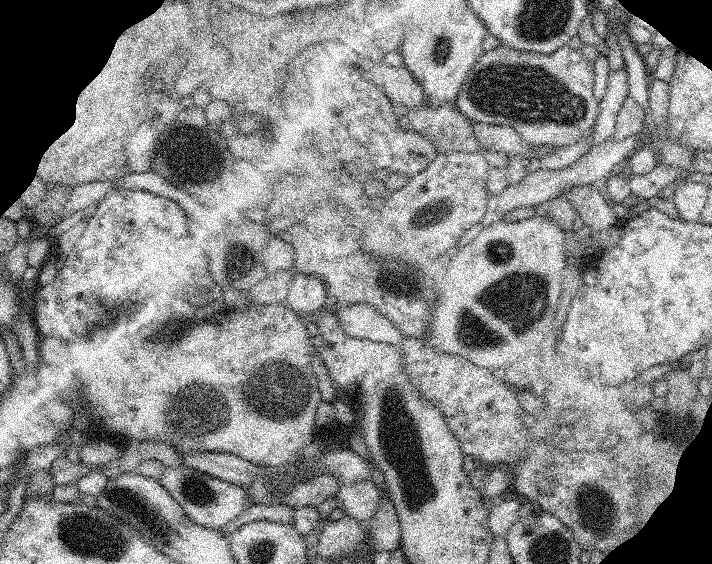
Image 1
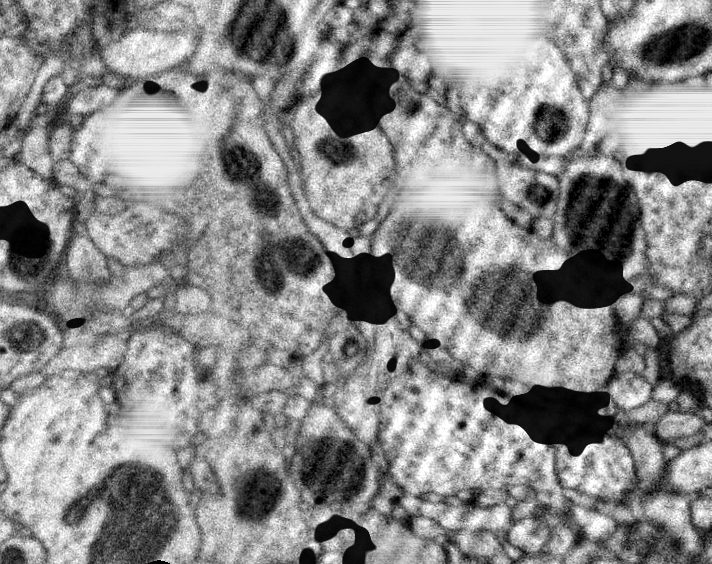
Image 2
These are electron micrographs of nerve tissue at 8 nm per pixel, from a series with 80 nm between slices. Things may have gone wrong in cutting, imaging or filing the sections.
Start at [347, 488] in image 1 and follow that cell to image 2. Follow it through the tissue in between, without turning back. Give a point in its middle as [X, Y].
[416, 67]

